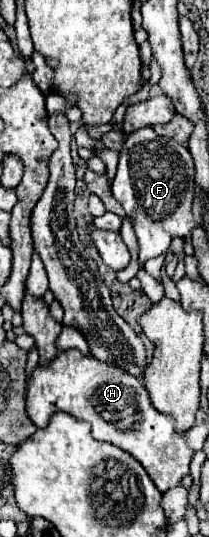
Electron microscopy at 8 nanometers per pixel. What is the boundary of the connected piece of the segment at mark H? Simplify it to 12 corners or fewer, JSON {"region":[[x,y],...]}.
{"region":[[61,352],[27,382],[27,414],[89,422],[145,468],[159,492],[193,450],[143,382]]}

